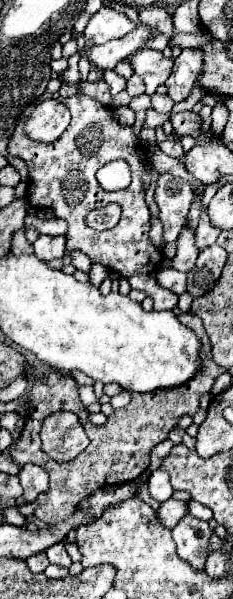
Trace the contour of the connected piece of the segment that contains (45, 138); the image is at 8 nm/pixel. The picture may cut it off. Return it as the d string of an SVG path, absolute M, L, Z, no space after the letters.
M43 100L25 124L25 132L37 142L55 142L69 124L69 110L59 100Z

